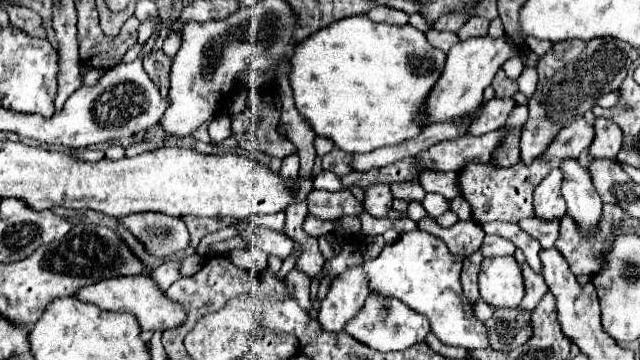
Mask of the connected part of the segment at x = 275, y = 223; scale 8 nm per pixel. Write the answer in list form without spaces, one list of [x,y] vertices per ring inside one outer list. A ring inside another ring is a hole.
[[[276,212],[276,214],[272,214],[272,216],[260,216],[260,218],[254,218],[252,222],[258,224],[258,226],[264,226],[264,228],[272,228],[272,230],[284,232],[286,214],[284,214],[284,212]]]

